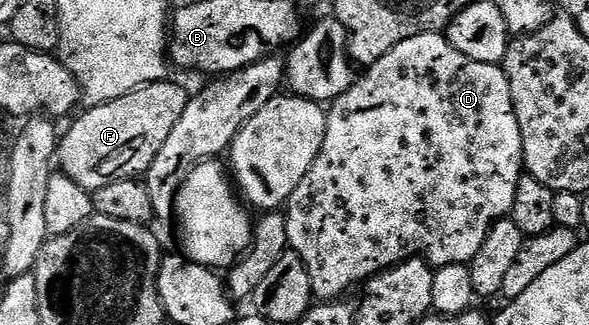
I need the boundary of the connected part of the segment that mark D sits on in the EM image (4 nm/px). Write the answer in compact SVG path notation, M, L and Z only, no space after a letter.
M426 33L413 35L413 39L397 43L393 51L377 59L377 63L370 65L364 73L367 74L364 77L362 74L355 84L349 87L349 91L345 91L345 95L330 102L325 143L313 167L309 167L309 175L301 179L301 187L293 191L291 200L285 206L290 252L295 253L301 263L305 263L315 297L320 302L346 298L347 292L354 285L362 286L378 273L386 273L394 265L400 265L410 257L422 257L432 267L470 265L477 251L481 251L485 235L489 235L491 228L510 214L513 199L517 199L517 183L525 175L521 127L517 123L509 79L502 65L477 63L477 59L461 55L461 51L457 51L457 47L453 47L443 33Z

